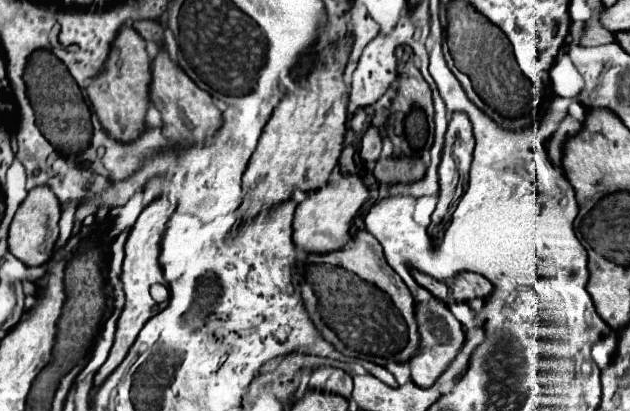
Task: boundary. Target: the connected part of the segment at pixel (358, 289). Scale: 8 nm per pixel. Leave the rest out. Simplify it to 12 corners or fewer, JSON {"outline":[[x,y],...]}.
{"outline":[[358,229],[292,283],[318,333],[376,365],[416,351],[414,297]]}

